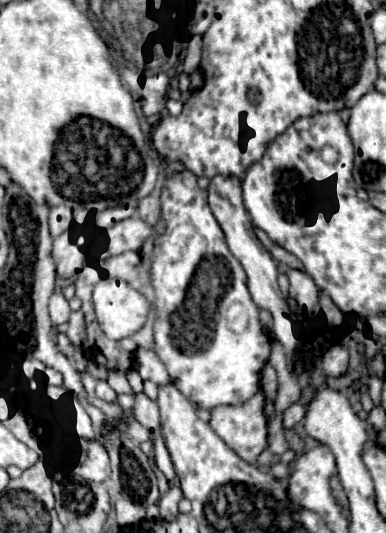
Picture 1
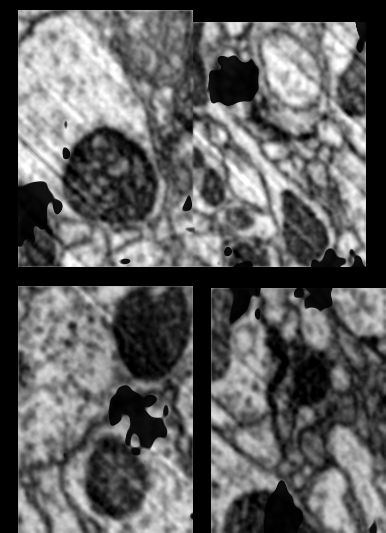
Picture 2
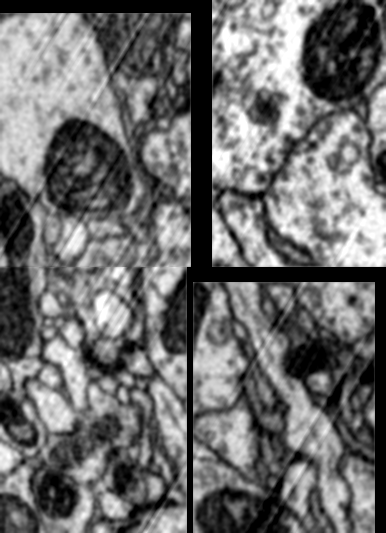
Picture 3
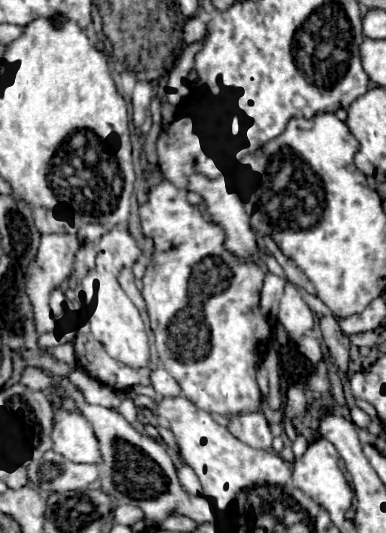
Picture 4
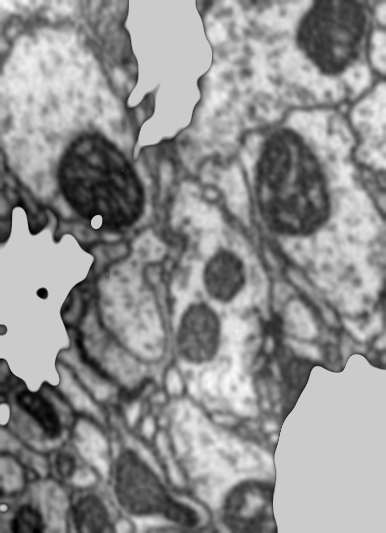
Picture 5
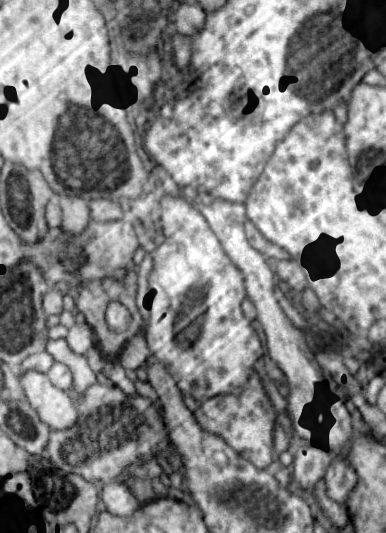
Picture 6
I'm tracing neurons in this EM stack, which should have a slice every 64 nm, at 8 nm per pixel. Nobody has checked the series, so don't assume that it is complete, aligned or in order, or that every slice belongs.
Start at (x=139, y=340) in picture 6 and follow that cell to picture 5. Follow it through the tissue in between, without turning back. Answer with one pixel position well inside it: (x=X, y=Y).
(x=174, y=384)

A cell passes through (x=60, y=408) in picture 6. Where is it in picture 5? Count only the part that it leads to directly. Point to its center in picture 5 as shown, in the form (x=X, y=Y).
(x=95, y=449)

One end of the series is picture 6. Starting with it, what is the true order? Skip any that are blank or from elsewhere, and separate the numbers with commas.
6, 3, 1, 2, 4, 5

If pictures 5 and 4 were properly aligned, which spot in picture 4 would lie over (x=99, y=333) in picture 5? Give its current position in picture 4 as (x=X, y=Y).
(x=88, y=344)

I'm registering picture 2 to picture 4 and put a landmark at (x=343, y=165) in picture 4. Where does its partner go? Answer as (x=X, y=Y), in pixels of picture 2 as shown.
(x=165, y=447)

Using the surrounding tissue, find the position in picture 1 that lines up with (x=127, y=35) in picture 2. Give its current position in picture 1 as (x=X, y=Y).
(x=111, y=32)

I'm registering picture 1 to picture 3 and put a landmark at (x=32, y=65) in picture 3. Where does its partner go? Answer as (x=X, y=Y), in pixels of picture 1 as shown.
(x=28, y=51)

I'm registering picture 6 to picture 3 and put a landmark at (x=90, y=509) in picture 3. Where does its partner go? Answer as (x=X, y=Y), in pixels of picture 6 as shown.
(x=96, y=509)

